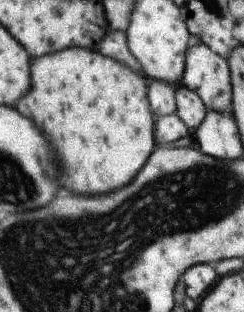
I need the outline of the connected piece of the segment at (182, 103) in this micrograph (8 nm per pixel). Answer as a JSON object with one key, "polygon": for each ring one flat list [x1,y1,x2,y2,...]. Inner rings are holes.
{"polygon":[[181,85,175,87,174,100,176,116,183,122,186,131,192,134,207,114,203,102,192,91]]}

